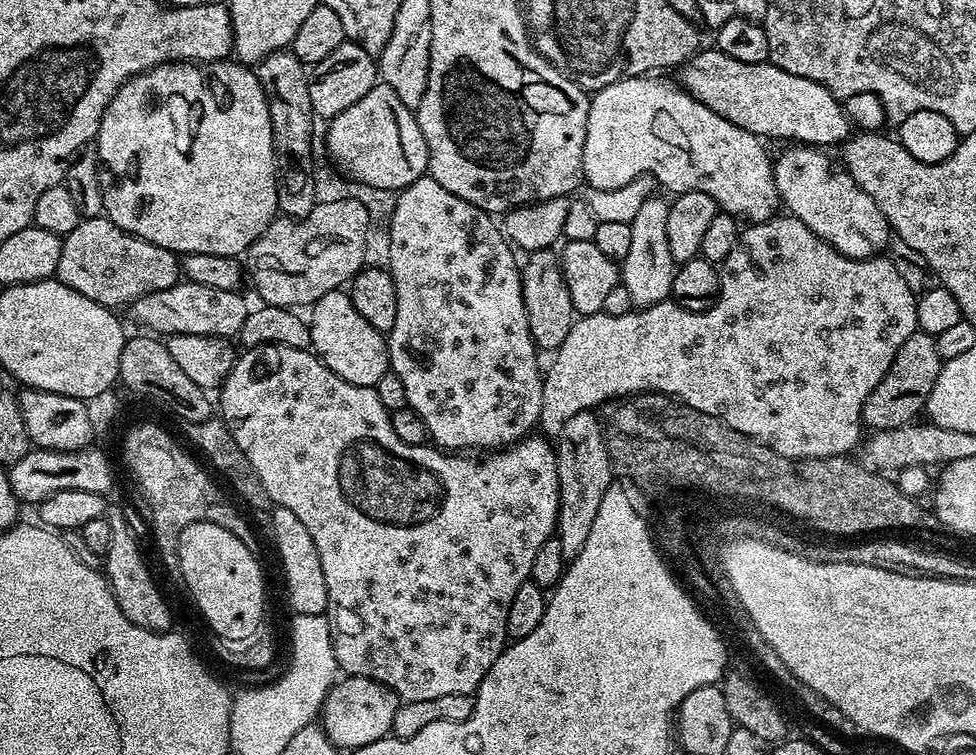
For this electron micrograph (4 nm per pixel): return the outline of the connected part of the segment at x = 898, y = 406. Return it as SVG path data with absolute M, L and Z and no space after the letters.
M918 330L910 338L906 338L890 370L882 378L882 382L874 386L870 398L864 403L863 412L860 415L863 427L881 432L913 423L919 417L916 415L919 412L921 415L927 409L930 390L934 390L934 382L938 382L941 363L934 336Z

